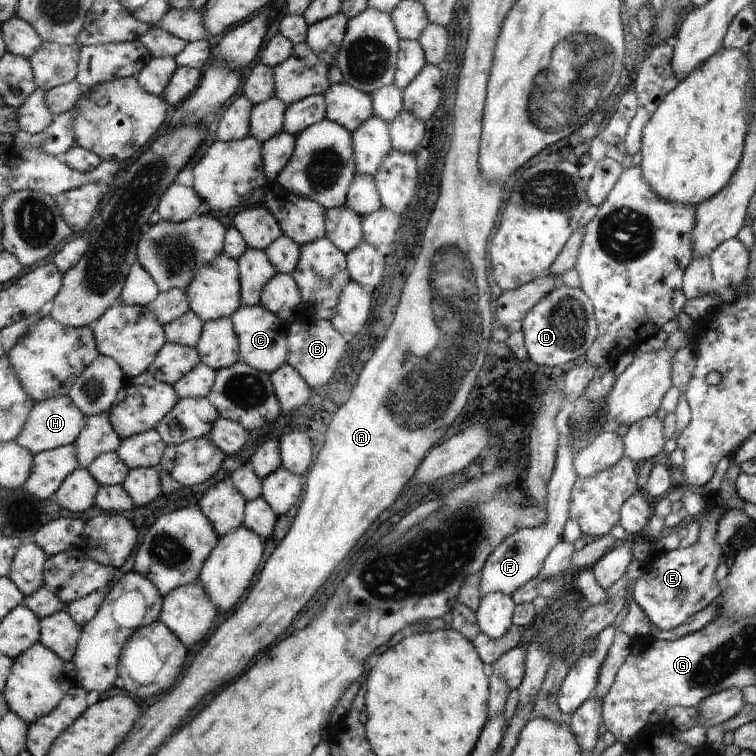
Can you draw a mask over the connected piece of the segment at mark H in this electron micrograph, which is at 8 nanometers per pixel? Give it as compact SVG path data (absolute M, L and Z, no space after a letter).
M70 395L39 402L30 416L24 432L18 437L17 441L33 451L35 455L57 449L62 445L75 445L85 429L87 419L87 416L80 410L80 407Z

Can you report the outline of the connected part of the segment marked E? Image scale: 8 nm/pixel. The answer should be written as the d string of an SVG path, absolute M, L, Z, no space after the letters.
M712 504L704 516L696 518L700 520L697 542L687 548L673 549L651 558L642 576L633 584L630 597L642 608L656 631L674 630L690 616L706 608L720 594L720 586L714 578L714 572L722 554L720 545L715 540L722 514L723 509Z

